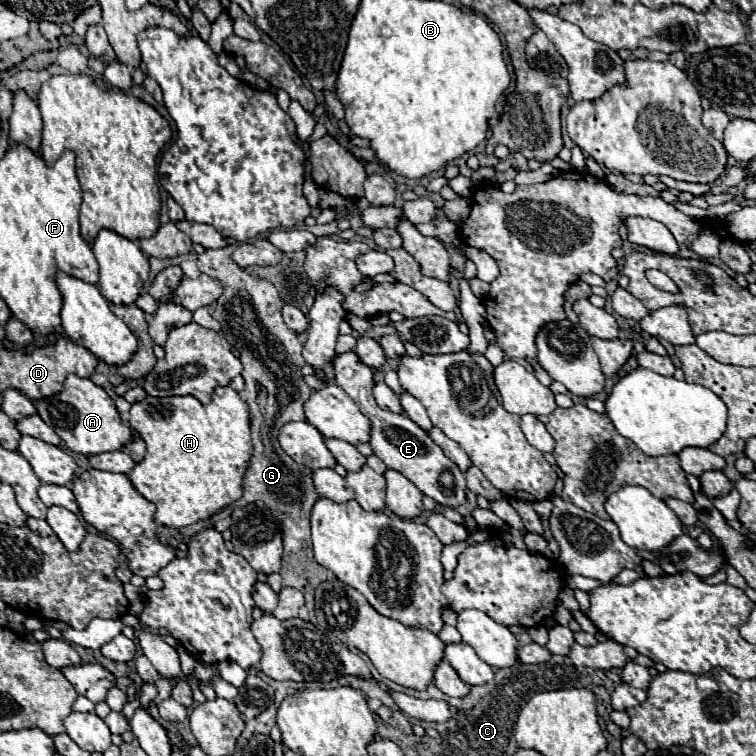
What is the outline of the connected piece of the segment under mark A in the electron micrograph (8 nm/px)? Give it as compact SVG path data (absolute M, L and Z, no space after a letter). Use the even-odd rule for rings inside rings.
M69 375L63 383L61 393L37 399L33 403L37 407L37 415L49 427L53 427L53 431L63 439L63 445L73 453L97 455L105 451L117 451L131 441L131 429L123 425L113 399L103 387L95 385L91 379Z

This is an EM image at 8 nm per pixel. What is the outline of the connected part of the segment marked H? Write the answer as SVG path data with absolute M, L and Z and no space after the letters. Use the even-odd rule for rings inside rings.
M219 387L219 389L215 389L209 405L201 405L201 403L195 401L195 397L191 397L191 395L187 395L187 397L161 397L161 399L157 399L157 397L147 397L145 401L133 403L127 421L129 421L129 427L135 429L135 431L143 437L143 441L147 443L147 453L145 453L143 461L137 463L137 465L133 467L133 471L131 471L127 477L129 477L129 481L133 483L133 487L137 489L137 493L139 493L141 497L145 497L147 501L151 501L151 503L157 507L155 517L153 517L157 525L165 525L165 527L171 527L171 529L181 529L181 527L187 527L187 525L191 525L191 523L203 521L203 519L211 517L213 513L217 513L219 509L223 509L223 507L227 507L227 505L233 505L235 501L241 499L241 495L243 495L243 485L241 485L241 481L243 481L243 475L245 475L249 457L251 457L251 453L253 453L253 445L251 445L251 429L249 429L249 409L247 409L247 405L239 399L239 395L237 395L231 387Z

